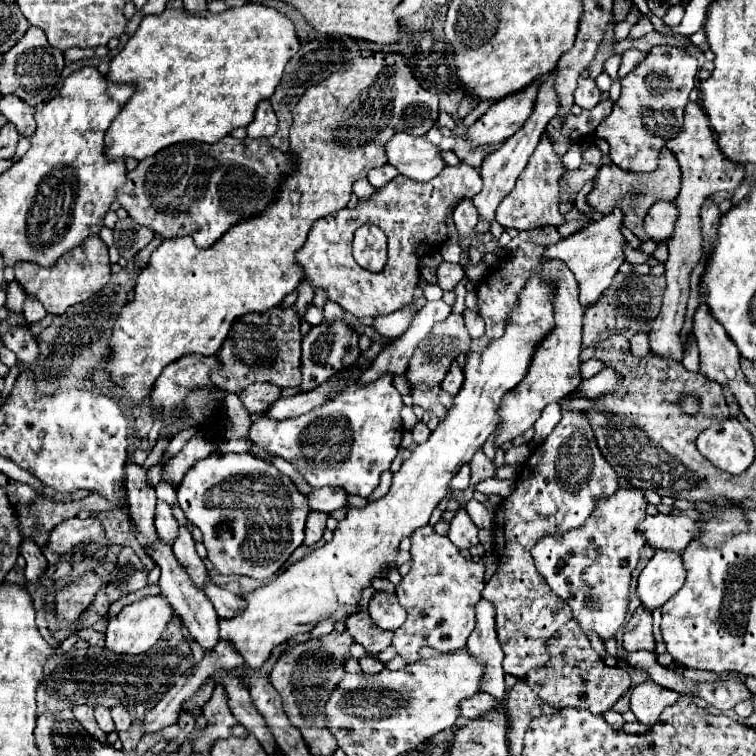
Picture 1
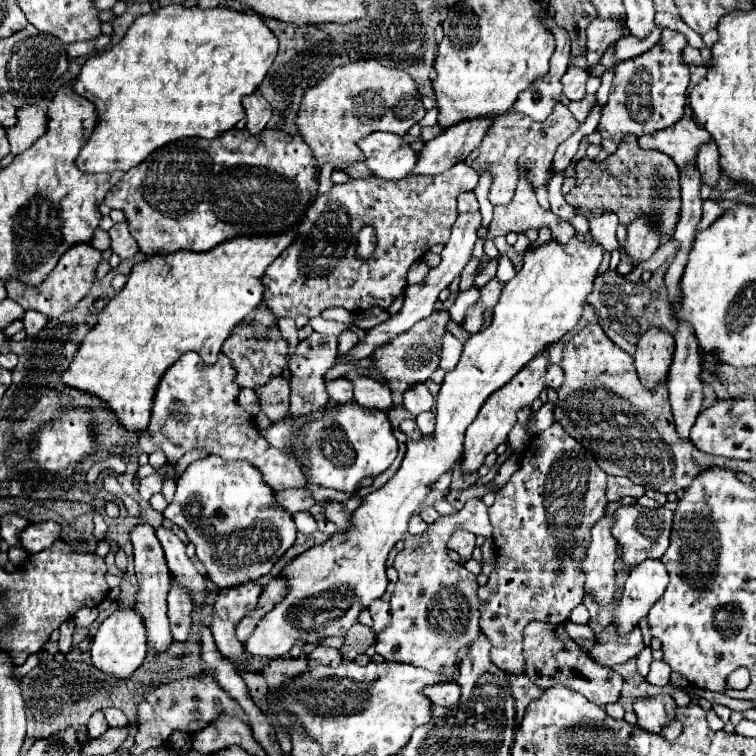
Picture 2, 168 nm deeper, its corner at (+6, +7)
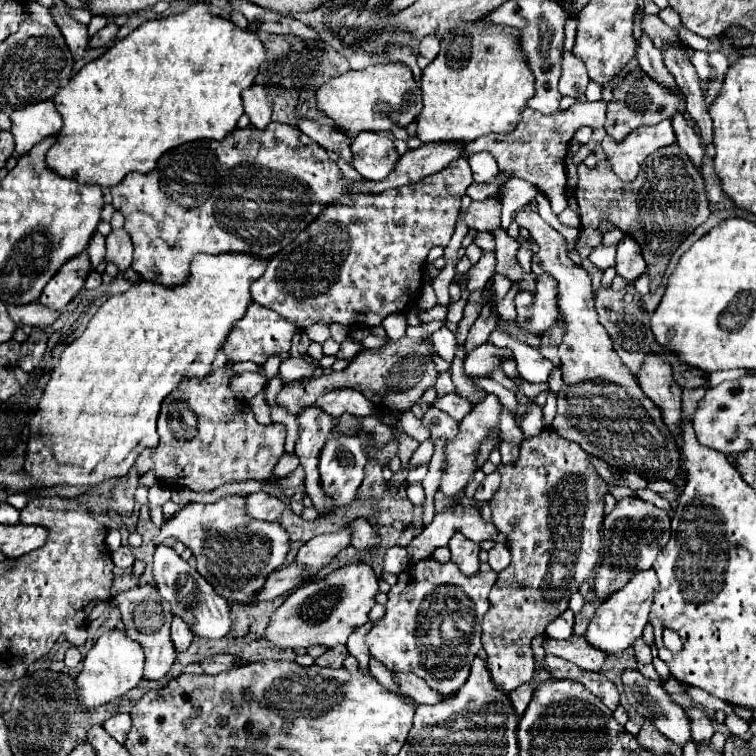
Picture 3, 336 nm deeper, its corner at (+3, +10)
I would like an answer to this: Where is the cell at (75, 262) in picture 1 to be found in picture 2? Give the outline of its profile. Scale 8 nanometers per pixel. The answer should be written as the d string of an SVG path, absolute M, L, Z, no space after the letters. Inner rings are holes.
M89 243L73 245L69 253L65 253L59 259L59 265L49 273L49 277L43 281L41 287L33 289L33 287L25 287L19 281L7 281L9 299L17 301L23 309L35 309L47 317L59 317L61 313L71 311L89 293L99 261L101 261L101 253L95 251L95 247L91 247Z

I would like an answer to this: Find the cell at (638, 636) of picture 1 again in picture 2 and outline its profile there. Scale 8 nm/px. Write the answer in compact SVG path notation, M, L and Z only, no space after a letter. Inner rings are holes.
M607 625L603 631L595 633L595 647L587 649L581 647L595 663L603 665L603 667L613 667L613 665L621 665L633 657L637 657L637 653L645 647L643 645L643 637L641 637L641 629L635 627L631 633L617 637L615 635L615 627Z

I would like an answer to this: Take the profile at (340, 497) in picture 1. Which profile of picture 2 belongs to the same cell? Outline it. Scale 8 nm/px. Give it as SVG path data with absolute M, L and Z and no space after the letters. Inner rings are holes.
M285 489L283 493L275 493L275 503L287 513L297 513L313 507L315 499L307 489Z

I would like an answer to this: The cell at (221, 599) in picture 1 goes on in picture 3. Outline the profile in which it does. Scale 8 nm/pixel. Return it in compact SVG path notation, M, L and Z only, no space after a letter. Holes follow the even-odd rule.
M292 562L290 566L286 566L286 568L280 568L280 570L272 572L272 574L266 578L262 590L258 590L258 592L254 594L252 604L266 602L266 600L274 600L274 598L282 596L284 592L296 588L304 576L306 576L304 570L302 570L300 566L296 566L294 562Z

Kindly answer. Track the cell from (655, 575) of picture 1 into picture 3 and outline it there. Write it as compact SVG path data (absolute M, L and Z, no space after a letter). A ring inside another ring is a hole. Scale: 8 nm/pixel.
M642 570L638 574L634 574L634 578L620 588L618 592L614 592L606 602L602 602L588 626L586 638L594 648L602 648L608 654L618 654L622 650L626 650L628 646L632 646L632 642L642 636L642 630L648 622L648 614L650 614L650 606L654 602L654 594L658 590L658 578L656 572L650 570Z

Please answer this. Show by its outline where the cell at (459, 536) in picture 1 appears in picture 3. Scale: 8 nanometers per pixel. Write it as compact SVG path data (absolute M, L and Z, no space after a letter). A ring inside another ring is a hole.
M456 532L448 544L450 552L452 552L452 562L458 564L458 568L464 574L476 574L478 572L478 554L480 554L480 546L472 540L468 540L462 532Z

